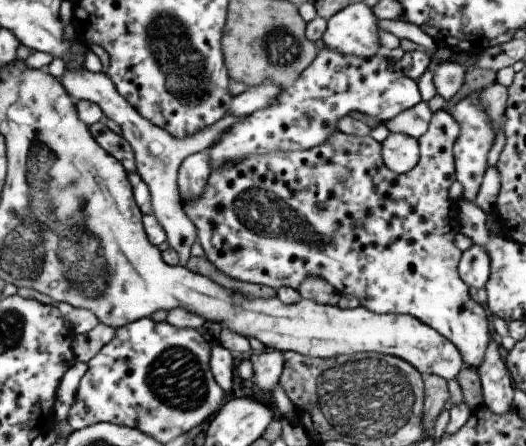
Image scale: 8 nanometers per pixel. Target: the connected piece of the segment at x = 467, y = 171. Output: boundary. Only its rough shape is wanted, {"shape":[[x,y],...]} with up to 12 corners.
{"shape":[[477,100],[449,112],[459,127],[452,146],[461,197],[474,201],[495,138]]}

